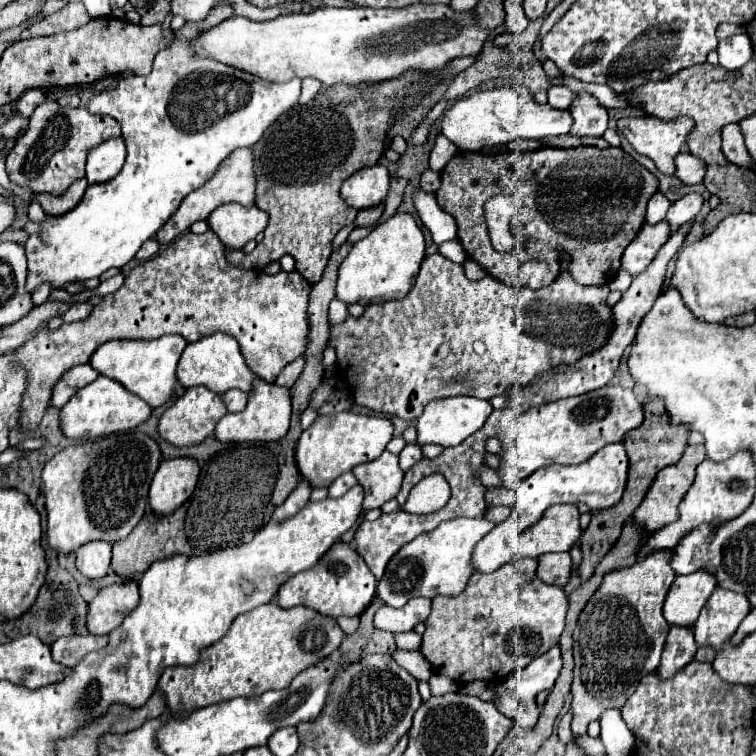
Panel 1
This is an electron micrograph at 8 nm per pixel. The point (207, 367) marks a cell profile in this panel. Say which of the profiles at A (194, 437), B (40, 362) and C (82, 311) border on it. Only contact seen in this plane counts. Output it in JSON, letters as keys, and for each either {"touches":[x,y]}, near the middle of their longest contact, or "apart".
{"A":{"touches":[206,387]},"B":{"touches":[235,340]},"C":"apart"}

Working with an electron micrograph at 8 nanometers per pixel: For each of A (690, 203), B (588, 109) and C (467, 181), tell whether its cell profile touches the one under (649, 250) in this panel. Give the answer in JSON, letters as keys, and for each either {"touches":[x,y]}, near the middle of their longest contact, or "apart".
{"A":{"touches":[669,223]},"B":"apart","C":{"touches":[628,244]}}

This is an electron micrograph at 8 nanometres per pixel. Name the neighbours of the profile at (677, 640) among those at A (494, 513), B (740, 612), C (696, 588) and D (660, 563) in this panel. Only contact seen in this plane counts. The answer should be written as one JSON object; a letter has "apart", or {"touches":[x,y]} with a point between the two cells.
{"A":"apart","B":{"touches":[694,638]},"C":{"touches":[681,626]},"D":{"touches":[663,648]}}

